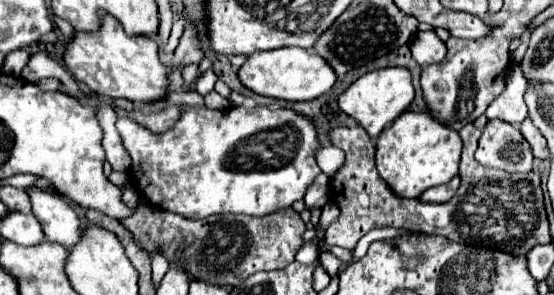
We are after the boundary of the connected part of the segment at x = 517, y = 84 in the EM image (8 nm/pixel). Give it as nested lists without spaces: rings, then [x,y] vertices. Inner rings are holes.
[[[514,66],[510,70],[510,74],[506,76],[506,88],[504,88],[504,92],[498,96],[500,102],[492,102],[490,108],[486,110],[486,116],[488,118],[506,120],[506,122],[518,128],[528,115],[523,98],[526,88],[527,82],[524,80],[520,68]]]

